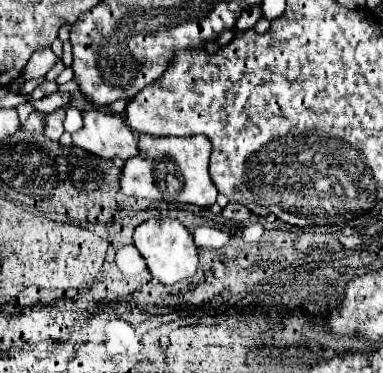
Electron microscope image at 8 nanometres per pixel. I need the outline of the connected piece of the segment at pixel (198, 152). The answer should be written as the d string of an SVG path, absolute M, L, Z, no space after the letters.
M138 134L138 154L126 160L120 176L120 188L126 196L186 202L196 206L212 206L218 190L208 176L212 144L206 136L152 136Z

